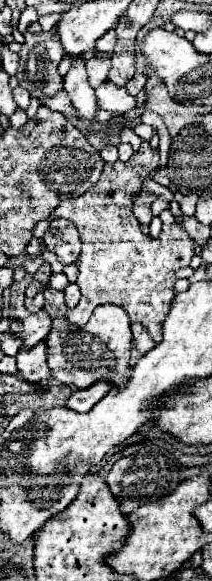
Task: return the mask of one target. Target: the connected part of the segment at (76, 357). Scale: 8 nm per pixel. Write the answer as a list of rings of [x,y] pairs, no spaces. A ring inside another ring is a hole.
[[[47,289],[45,293],[45,313],[51,317],[51,333],[47,335],[49,369],[51,377],[71,389],[85,389],[97,381],[111,381],[117,389],[129,379],[129,351],[131,351],[131,329],[125,311],[119,305],[101,305],[93,311],[91,319],[83,327],[69,325],[65,319],[65,297],[63,291]]]

